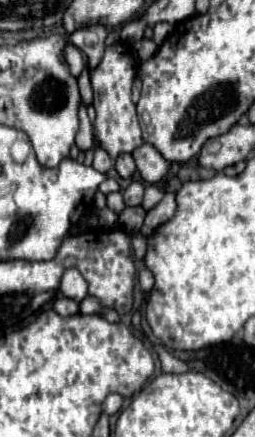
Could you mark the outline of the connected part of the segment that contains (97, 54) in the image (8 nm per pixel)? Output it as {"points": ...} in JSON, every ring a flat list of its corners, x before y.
{"points":[[89,26,83,30,77,30,69,34,69,42,75,44,87,58,87,70,95,70,95,66,103,58,105,50,105,38,107,38,107,28,105,26]]}

